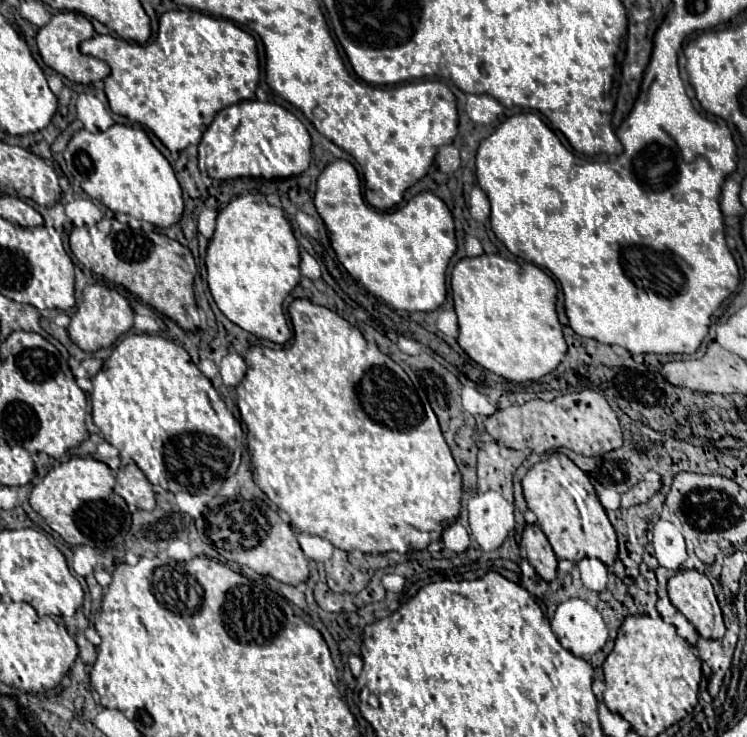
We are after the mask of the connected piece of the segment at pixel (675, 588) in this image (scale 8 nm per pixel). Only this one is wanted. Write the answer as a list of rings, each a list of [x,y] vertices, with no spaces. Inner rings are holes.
[[[694,569],[680,571],[668,579],[670,603],[696,627],[704,639],[722,639],[726,632],[722,611],[714,597],[712,583]]]

